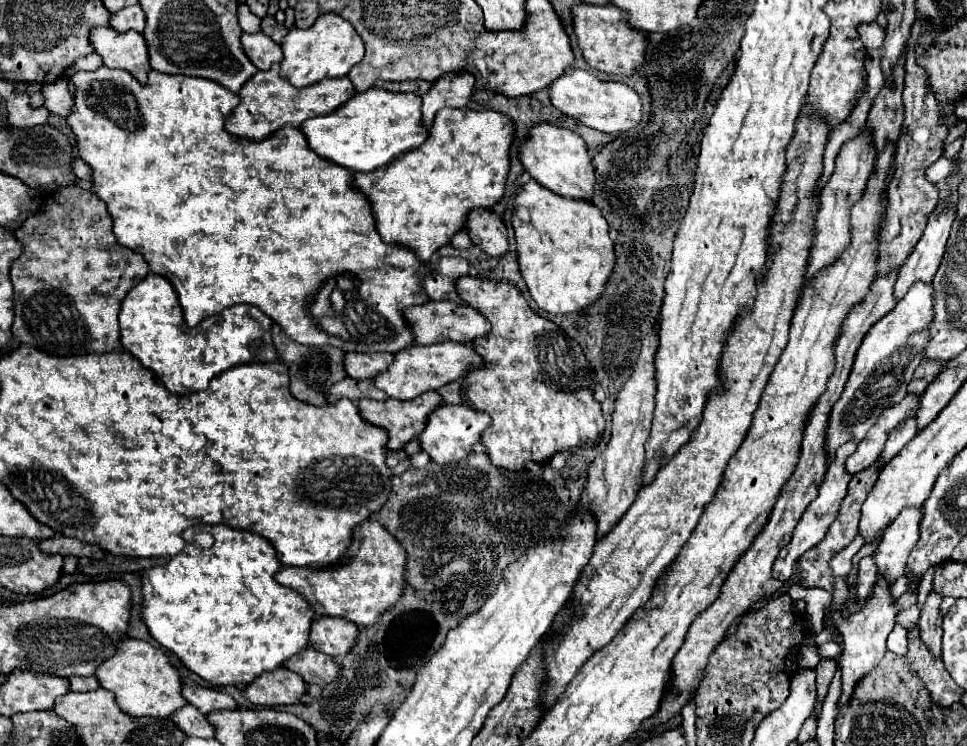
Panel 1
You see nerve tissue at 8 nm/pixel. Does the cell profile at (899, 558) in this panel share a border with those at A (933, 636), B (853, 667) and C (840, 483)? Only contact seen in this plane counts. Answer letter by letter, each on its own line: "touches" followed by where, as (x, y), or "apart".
A: apart
B: touches (885, 577)
C: apart

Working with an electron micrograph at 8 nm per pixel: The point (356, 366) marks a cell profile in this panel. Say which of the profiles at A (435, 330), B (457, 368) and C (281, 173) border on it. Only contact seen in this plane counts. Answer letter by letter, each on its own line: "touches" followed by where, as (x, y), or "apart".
A: apart
B: touches (386, 368)
C: touches (370, 352)

